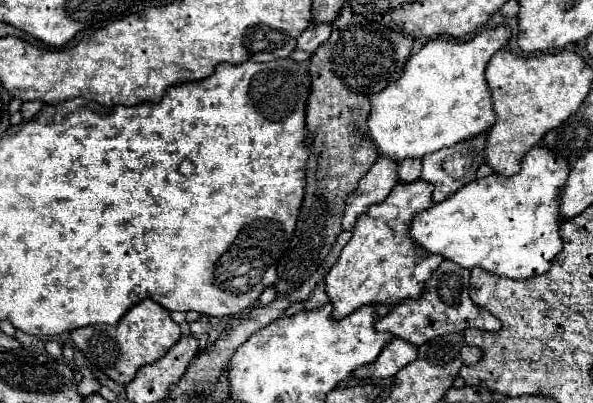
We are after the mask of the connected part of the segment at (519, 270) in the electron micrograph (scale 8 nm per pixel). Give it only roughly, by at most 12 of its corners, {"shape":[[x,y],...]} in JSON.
{"shape":[[533,147],[419,211],[409,237],[507,279],[561,251],[569,167]]}

